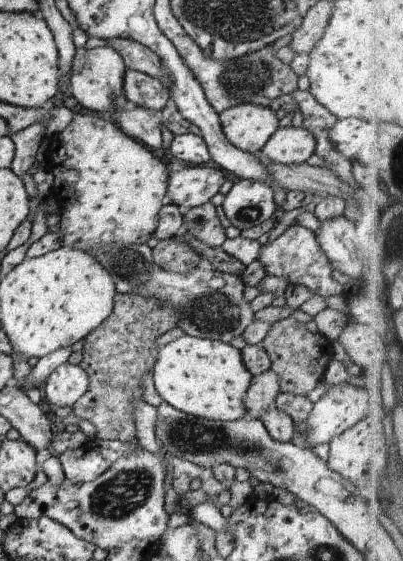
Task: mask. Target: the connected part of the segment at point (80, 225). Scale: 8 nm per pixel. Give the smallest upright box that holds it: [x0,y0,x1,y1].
[49,114,169,252]

